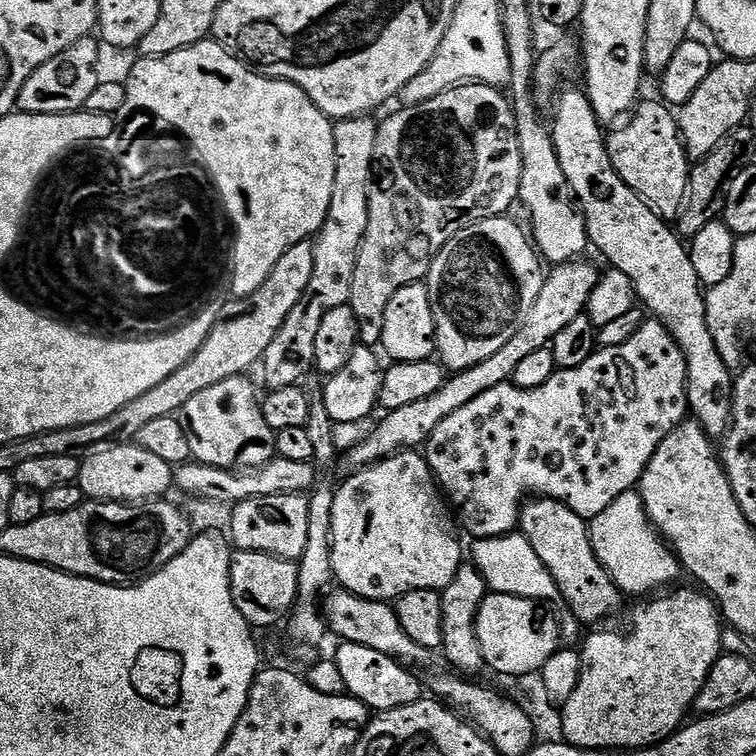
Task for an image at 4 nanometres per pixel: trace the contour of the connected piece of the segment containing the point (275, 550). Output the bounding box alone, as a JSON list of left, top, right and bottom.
[227,494,310,561]

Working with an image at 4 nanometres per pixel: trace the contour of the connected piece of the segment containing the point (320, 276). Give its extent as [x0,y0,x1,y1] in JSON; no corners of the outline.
[262,115,377,389]

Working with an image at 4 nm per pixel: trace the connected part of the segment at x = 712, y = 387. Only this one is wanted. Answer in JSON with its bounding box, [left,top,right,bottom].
[550,87,734,438]

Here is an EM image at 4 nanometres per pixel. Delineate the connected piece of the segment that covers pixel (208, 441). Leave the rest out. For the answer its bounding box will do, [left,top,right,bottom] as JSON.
[182,375,276,470]

